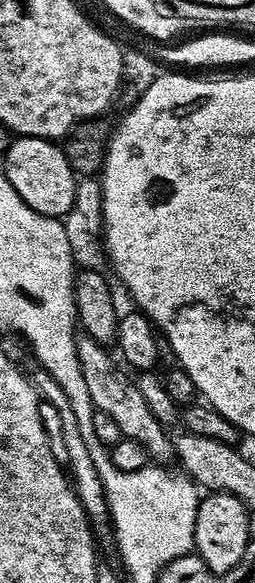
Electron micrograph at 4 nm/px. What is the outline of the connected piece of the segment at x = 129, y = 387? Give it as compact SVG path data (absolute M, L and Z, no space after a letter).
M81 334L77 338L76 348L78 361L82 365L82 377L86 377L86 386L90 392L93 408L107 413L118 424L123 438L136 440L153 464L168 465L168 462L171 464L174 459L172 435L166 430L164 424L158 421L158 417L150 413L150 405L146 405L146 397L142 397L136 379L119 362L116 364L108 356L109 348L105 344L94 341L88 335Z

